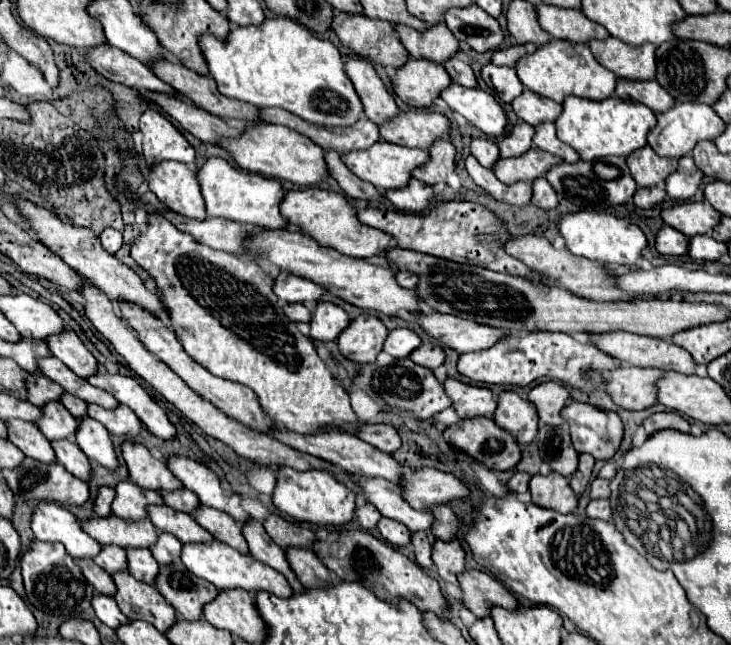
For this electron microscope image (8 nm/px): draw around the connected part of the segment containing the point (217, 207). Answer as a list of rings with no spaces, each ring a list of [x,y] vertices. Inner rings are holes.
[[[221,157],[209,159],[197,171],[197,179],[201,183],[201,191],[203,191],[203,197],[205,197],[207,215],[225,217],[225,219],[231,219],[231,221],[239,221],[239,223],[259,227],[259,229],[297,231],[297,227],[293,227],[279,211],[279,205],[283,201],[285,191],[283,191],[283,185],[277,179],[261,177],[261,175],[249,173],[249,171],[237,171],[235,167],[231,167]]]

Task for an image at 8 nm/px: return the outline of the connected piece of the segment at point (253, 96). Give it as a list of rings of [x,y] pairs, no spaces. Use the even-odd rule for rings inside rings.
[[[289,17],[237,27],[225,39],[205,33],[199,37],[199,47],[217,89],[225,97],[247,101],[255,107],[283,107],[305,121],[325,127],[351,125],[363,117],[361,99],[343,71],[339,49]]]

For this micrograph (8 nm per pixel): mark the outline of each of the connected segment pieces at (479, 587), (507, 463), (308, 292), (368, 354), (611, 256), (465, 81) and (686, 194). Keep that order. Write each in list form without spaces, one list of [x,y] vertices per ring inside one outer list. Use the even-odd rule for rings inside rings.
[[[469,569],[457,575],[459,587],[463,591],[461,603],[477,617],[489,615],[491,605],[501,605],[505,609],[517,609],[515,595],[495,577],[485,571]]]
[[[475,417],[475,419],[465,419],[465,421],[459,421],[455,425],[451,425],[443,437],[463,449],[465,453],[469,453],[473,459],[477,459],[479,463],[483,463],[485,467],[489,469],[497,469],[497,471],[507,471],[507,469],[513,469],[519,459],[521,459],[521,447],[517,445],[517,441],[513,439],[513,435],[509,435],[505,429],[501,429],[497,423],[493,423],[493,419],[487,419],[487,417]]]
[[[281,271],[275,281],[275,293],[287,303],[317,303],[323,297],[325,287],[289,271]]]
[[[361,313],[349,323],[349,327],[339,335],[339,351],[349,361],[373,363],[383,349],[389,331],[383,321],[375,315]]]
[[[577,211],[577,213],[561,215],[557,223],[559,223],[559,233],[565,239],[565,245],[573,255],[581,255],[601,263],[633,267],[641,259],[641,251],[647,247],[647,239],[637,225],[629,223],[627,219],[619,219],[611,213]]]
[[[451,57],[451,59],[447,59],[443,63],[443,67],[447,69],[447,73],[449,73],[449,77],[451,77],[453,83],[461,83],[463,87],[469,87],[469,89],[477,87],[477,79],[473,75],[473,69],[467,63],[463,63],[461,59]]]
[[[685,155],[683,159],[679,159],[679,167],[675,173],[671,173],[667,177],[667,193],[671,199],[677,201],[685,201],[691,199],[701,183],[703,173],[695,167],[693,157]]]

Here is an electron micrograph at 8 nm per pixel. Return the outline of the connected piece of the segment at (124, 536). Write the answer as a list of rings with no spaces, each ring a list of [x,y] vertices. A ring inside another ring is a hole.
[[[117,515],[109,517],[89,517],[81,521],[81,529],[89,533],[101,545],[119,547],[149,547],[157,539],[157,529],[149,519],[127,521]]]

